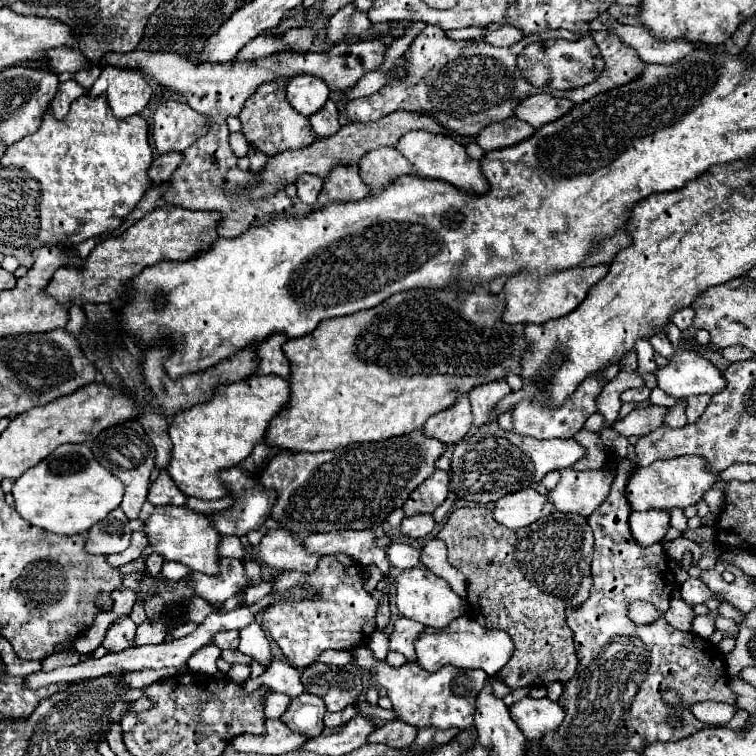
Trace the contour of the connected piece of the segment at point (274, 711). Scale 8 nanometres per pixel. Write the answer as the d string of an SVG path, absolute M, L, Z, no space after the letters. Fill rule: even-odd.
M277 692L267 694L267 698L265 698L265 714L267 714L267 718L281 718L281 714L287 712L289 704L291 704L291 698L285 696L285 694L277 694Z

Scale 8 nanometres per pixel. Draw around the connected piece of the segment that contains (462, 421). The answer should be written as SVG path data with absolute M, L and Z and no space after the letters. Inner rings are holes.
M459 396L459 400L455 402L453 408L449 410L443 410L435 416L431 416L427 422L425 422L425 436L429 438L437 438L441 440L443 444L457 444L469 430L471 430L471 404L469 404L469 398L467 396Z

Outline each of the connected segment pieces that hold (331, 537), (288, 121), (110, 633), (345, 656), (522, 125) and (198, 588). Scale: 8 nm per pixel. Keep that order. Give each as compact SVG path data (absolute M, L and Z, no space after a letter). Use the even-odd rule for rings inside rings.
M371 528L367 530L333 530L333 532L321 532L321 534L311 534L303 540L307 552L315 554L347 554L355 562L369 566L375 562L375 566L383 572L389 574L389 558L383 548L375 544L375 532Z
M281 80L263 84L257 90L257 94L253 94L253 98L249 98L245 102L243 110L239 112L239 120L241 120L241 132L247 138L247 142L251 144L251 148L263 152L265 156L275 156L275 154L281 154L285 150L305 148L319 138L313 132L309 118L297 114L289 106L289 102L285 98L285 82L281 82Z
M119 618L115 624L111 624L103 640L103 646L109 652L123 652L127 648L133 648L135 646L135 624L131 622L131 618Z
M329 650L329 652L323 652L317 662L323 662L323 664L333 664L333 666L343 666L351 660L351 654L349 652L337 652L337 650Z
M513 118L513 120L505 120L505 124L489 126L485 132L481 132L481 136L477 136L477 144L487 152L501 150L501 148L509 148L531 138L533 132L535 128L531 124L519 118Z
M221 558L219 562L219 570L223 570L221 574L217 576L205 576L201 572L193 572L193 588L195 588L195 594L209 600L209 602L223 602L227 600L229 596L235 596L239 592L245 592L249 586L251 586L251 578L245 574L245 568L241 564L241 560L235 560L235 558Z

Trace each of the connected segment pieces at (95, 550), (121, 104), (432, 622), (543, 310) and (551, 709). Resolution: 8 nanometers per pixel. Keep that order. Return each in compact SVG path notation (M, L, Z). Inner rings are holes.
M115 508L109 512L101 524L95 524L87 532L87 550L91 554L119 554L129 546L131 540L131 528L129 518L121 512L121 508Z
M105 66L93 88L89 90L89 96L107 94L111 110L117 118L127 118L133 114L139 114L149 98L151 98L151 86L137 70L121 70L113 66Z
M411 568L411 570L405 570L403 574L399 574L395 578L395 594L397 594L395 604L397 604L399 612L405 618L421 622L423 626L429 626L429 628L445 628L445 626L449 626L449 622L457 620L465 612L463 598L457 596L443 578L435 576L427 568Z
M597 264L591 268L567 268L563 272L553 272L547 274L543 278L531 276L527 272L519 272L517 276L511 276L505 284L505 290L501 292L501 296L505 298L507 306L503 312L503 320L507 320L509 324L543 324L551 318L561 318L569 312L573 312L585 298L589 288L599 282L605 274L609 272L609 264Z
M523 698L515 702L509 712L513 722L521 728L523 736L535 742L541 740L545 732L557 728L557 724L561 724L561 720L565 718L563 708L549 698Z

